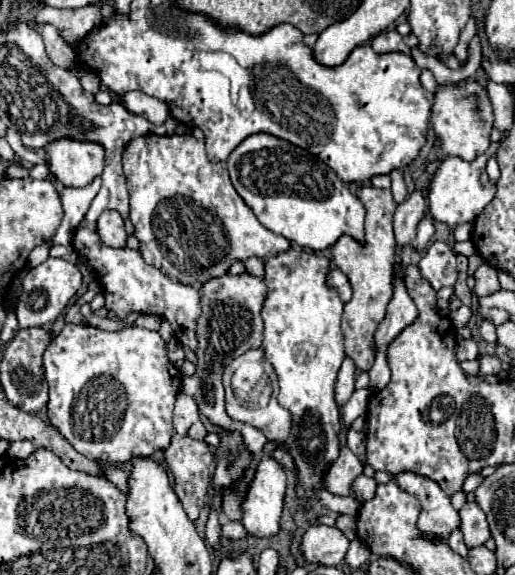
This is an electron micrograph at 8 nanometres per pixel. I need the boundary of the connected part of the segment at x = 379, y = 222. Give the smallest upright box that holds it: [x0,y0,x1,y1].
[332,183,398,371]

